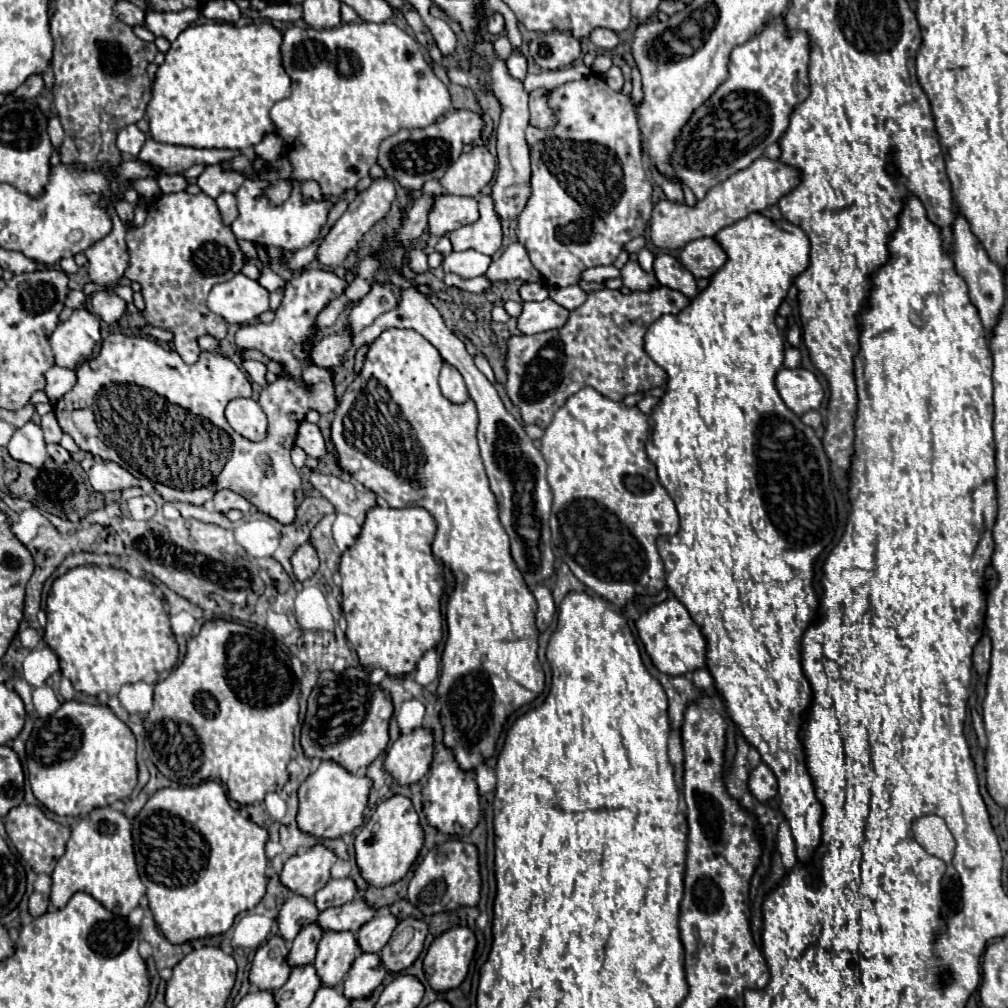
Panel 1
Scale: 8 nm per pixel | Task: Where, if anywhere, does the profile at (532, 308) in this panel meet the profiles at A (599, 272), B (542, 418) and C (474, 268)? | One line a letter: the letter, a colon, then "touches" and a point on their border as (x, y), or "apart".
A: apart
B: touches (547, 330)
C: apart

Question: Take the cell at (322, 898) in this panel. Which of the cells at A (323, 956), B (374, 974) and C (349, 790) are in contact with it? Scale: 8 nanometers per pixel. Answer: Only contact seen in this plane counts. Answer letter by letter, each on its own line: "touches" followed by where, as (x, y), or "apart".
A: apart
B: apart
C: apart

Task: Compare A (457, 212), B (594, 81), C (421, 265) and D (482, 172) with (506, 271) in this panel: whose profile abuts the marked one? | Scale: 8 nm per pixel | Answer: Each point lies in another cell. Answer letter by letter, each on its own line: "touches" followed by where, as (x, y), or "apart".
A: apart
B: touches (530, 259)
C: apart
D: apart

